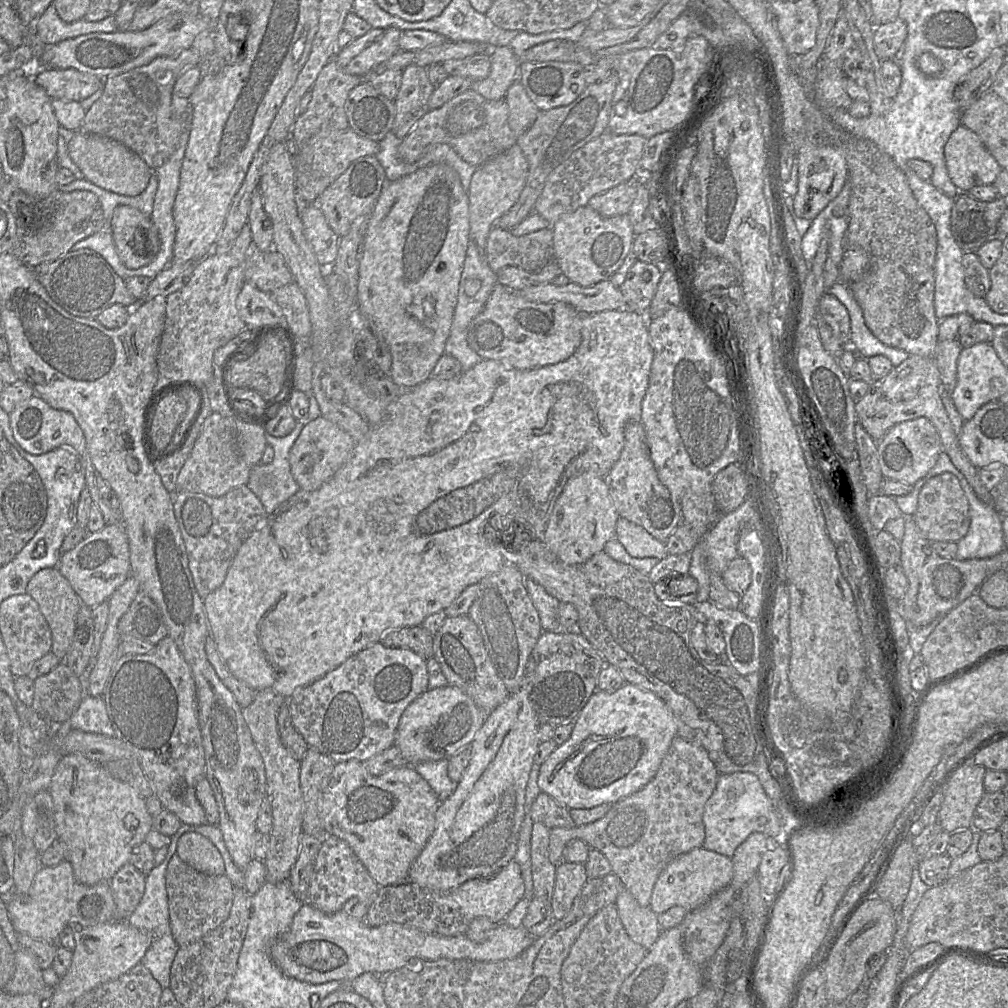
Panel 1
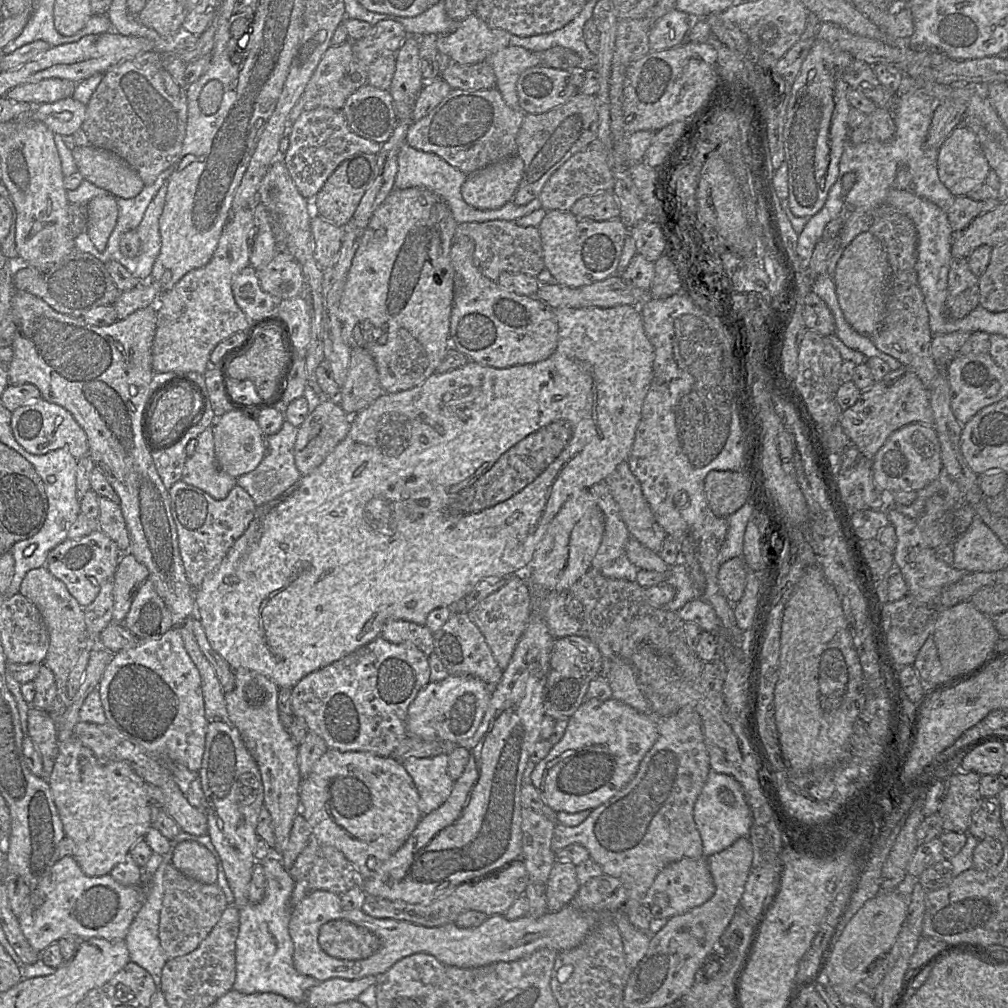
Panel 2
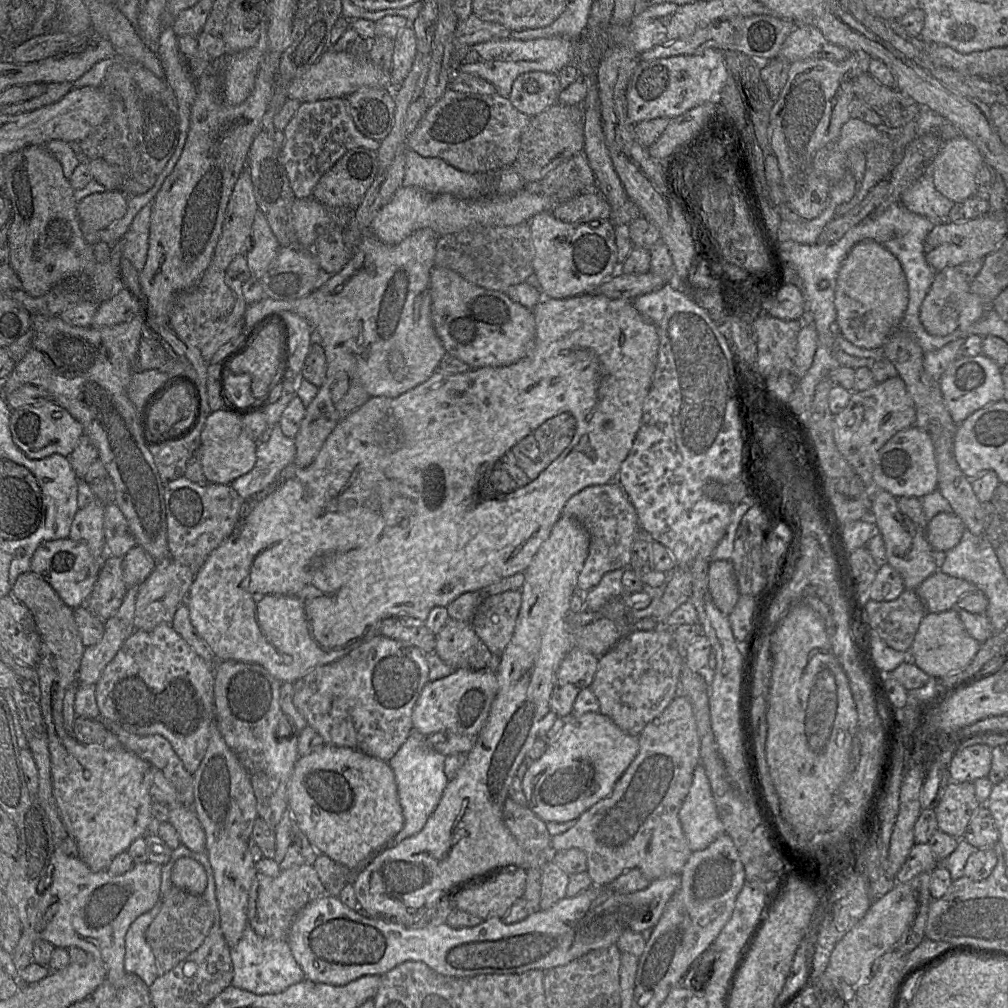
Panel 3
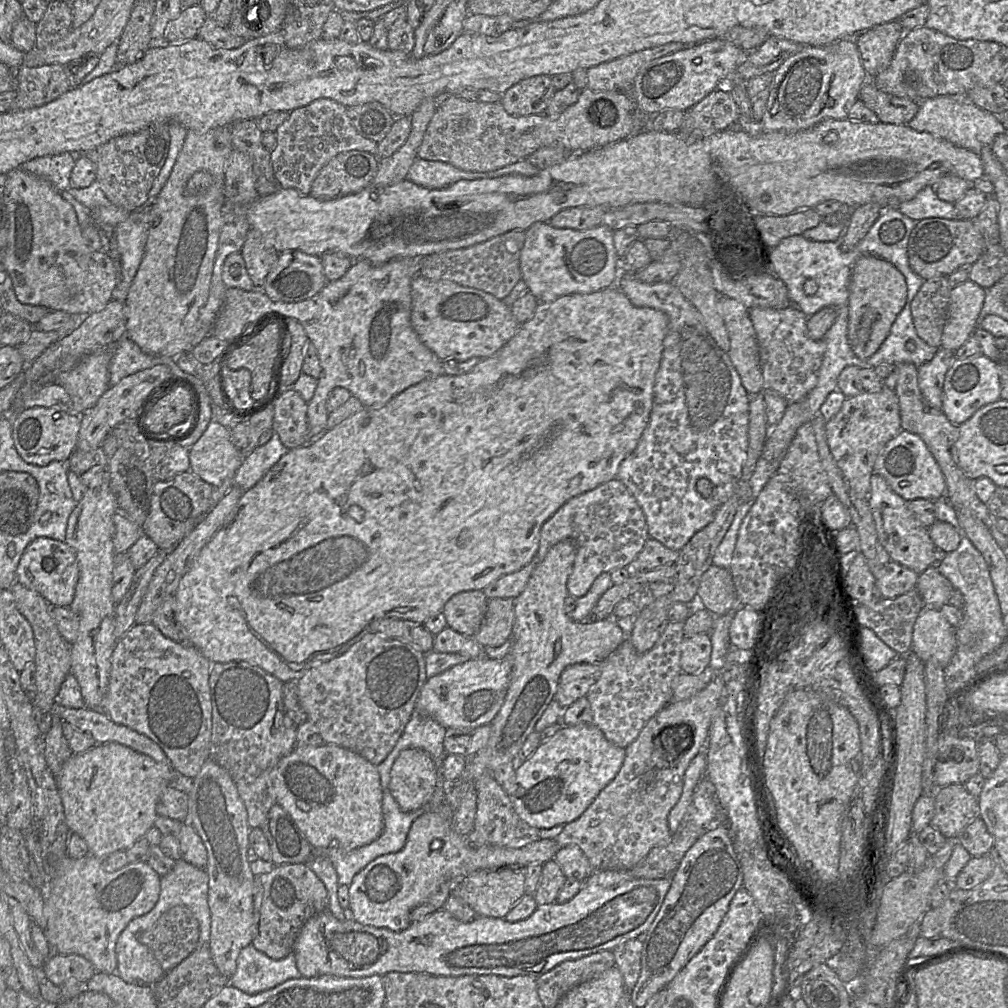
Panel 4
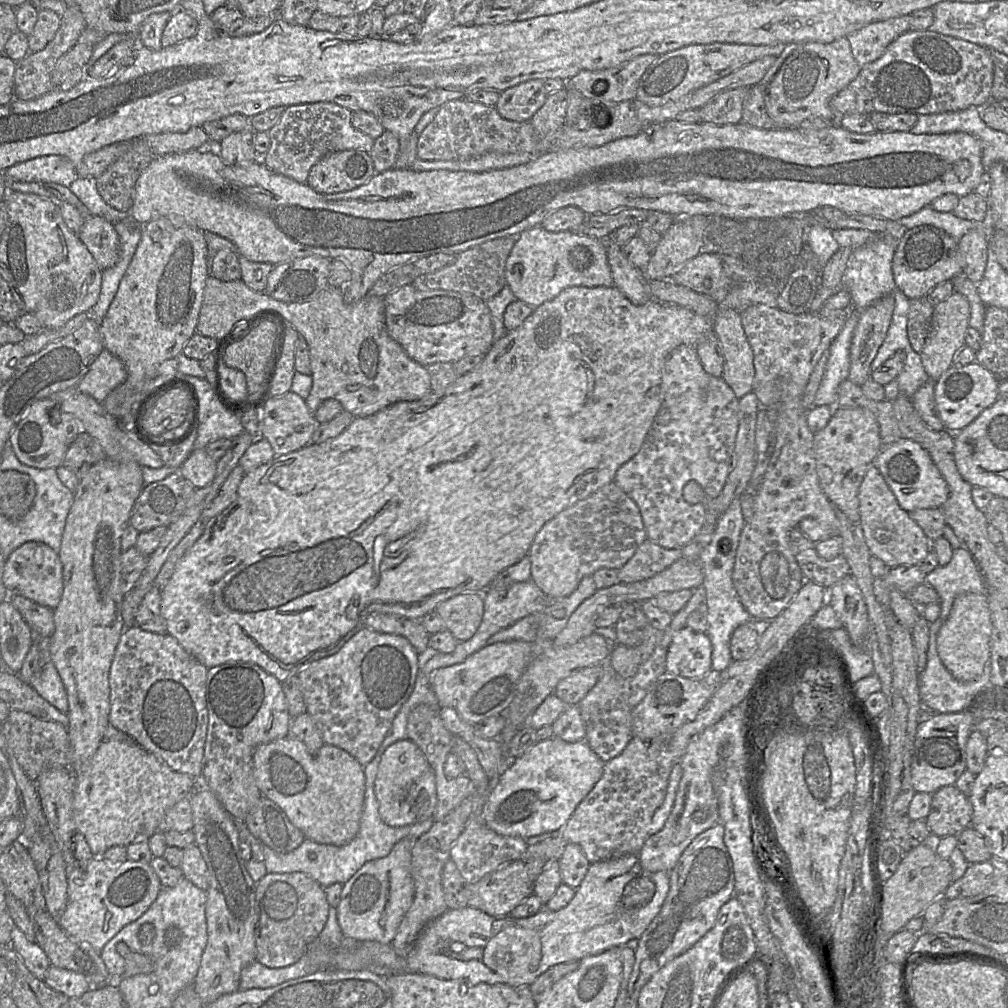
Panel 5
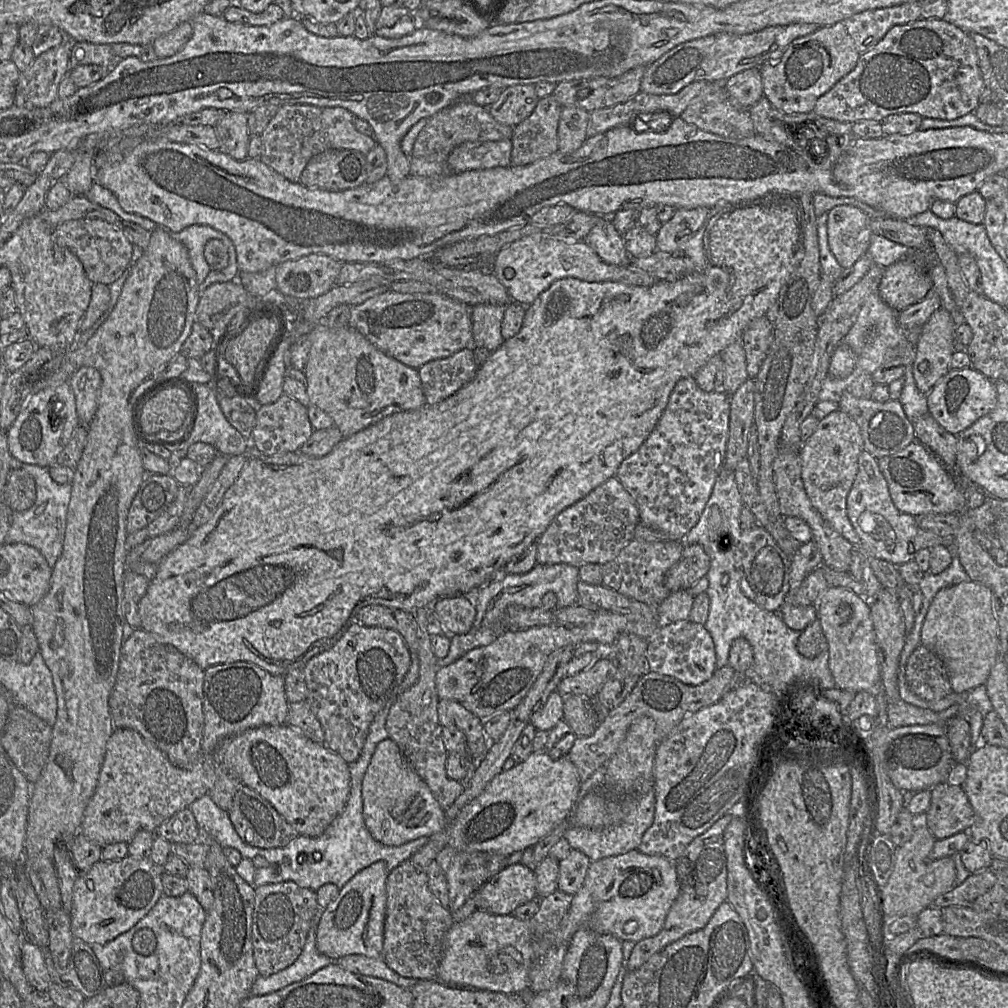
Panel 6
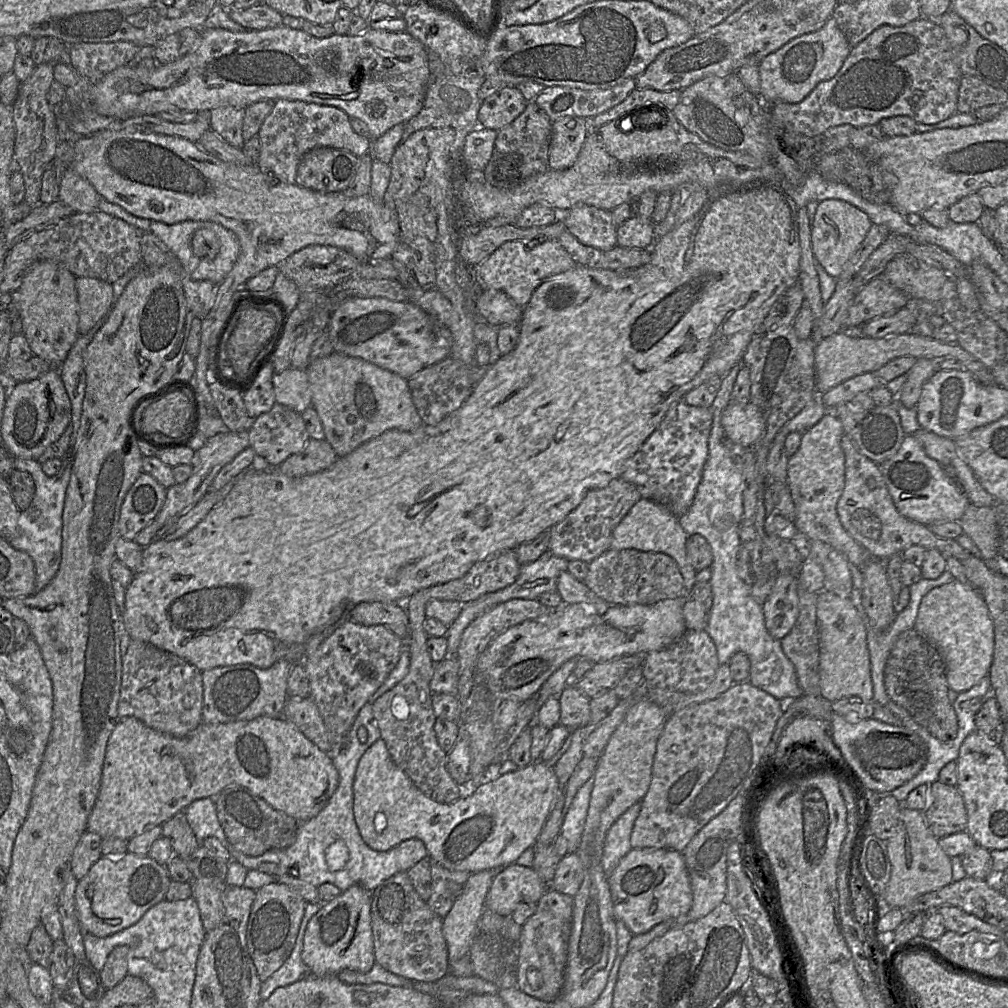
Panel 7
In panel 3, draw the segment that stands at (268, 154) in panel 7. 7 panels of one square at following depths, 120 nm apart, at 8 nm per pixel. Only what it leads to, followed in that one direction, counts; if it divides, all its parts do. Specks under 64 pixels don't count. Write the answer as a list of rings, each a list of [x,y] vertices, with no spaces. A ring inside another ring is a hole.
[[[345,98],[301,103],[283,133],[285,141],[280,149],[280,160],[296,199],[312,197],[322,175],[347,151],[362,147],[377,152],[380,147],[379,141],[365,137],[356,129]]]

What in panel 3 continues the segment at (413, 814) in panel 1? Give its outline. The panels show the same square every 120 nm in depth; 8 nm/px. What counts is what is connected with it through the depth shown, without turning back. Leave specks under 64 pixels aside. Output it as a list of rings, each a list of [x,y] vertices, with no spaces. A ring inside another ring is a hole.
[[[324,744],[307,756],[298,757],[287,785],[288,808],[312,846],[332,860],[358,871],[401,831],[404,817],[394,772],[388,762],[348,747]]]

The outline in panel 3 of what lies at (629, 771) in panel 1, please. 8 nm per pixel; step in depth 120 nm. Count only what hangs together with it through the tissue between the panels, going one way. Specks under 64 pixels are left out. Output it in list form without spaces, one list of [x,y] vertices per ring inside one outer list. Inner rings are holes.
[[[600,712],[571,715],[545,753],[527,769],[522,788],[530,809],[545,822],[578,819],[586,810],[611,794],[617,781],[636,757],[638,736],[621,730]]]

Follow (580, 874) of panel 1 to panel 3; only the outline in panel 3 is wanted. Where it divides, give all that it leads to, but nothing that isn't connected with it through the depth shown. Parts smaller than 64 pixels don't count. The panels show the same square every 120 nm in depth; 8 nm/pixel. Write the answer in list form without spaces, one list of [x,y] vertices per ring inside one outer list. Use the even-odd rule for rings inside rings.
[[[553,860],[542,868],[540,908],[548,909],[566,897],[569,875]]]

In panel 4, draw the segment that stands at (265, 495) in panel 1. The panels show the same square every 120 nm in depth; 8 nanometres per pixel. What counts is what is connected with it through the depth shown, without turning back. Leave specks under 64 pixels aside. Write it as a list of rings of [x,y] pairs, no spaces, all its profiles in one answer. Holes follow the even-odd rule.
[[[273,432],[265,445],[257,446],[244,455],[243,462],[233,477],[234,485],[243,491],[252,488],[288,451],[279,436]]]

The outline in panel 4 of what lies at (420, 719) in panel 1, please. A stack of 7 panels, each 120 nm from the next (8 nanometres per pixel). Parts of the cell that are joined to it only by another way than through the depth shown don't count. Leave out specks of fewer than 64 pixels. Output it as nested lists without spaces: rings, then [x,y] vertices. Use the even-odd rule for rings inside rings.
[[[508,658],[470,659],[428,678],[416,703],[416,712],[447,728],[475,728],[490,724],[504,703],[510,682]]]

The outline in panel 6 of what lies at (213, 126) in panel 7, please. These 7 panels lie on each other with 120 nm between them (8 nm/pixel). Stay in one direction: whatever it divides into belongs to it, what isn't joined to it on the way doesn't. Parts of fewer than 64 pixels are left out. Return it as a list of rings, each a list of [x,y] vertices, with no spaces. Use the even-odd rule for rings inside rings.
[[[227,111],[214,127],[220,142],[220,151],[235,160],[248,158],[248,144],[251,135],[247,118],[247,113]]]

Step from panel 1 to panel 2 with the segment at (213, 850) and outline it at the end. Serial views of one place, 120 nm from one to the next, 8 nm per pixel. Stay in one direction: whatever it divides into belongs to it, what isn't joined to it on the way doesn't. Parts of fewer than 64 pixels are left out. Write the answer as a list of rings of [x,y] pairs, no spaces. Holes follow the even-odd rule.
[[[182,841],[175,850],[172,864],[186,876],[204,884],[217,882],[218,866],[214,855],[195,841]]]

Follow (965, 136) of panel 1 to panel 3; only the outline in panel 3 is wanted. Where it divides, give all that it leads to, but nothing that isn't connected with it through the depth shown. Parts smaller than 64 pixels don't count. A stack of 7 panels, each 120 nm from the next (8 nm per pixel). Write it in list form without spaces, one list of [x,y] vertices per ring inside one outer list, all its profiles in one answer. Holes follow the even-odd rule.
[[[962,134],[943,143],[930,165],[935,188],[954,203],[973,196],[975,177],[985,164],[979,149]]]

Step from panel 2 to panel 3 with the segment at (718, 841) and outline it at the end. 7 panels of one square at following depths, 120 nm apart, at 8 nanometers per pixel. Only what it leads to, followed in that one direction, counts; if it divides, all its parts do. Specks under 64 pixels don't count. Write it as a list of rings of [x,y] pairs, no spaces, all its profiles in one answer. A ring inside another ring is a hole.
[[[701,763],[694,769],[689,793],[679,811],[679,820],[692,852],[707,848],[725,832]]]

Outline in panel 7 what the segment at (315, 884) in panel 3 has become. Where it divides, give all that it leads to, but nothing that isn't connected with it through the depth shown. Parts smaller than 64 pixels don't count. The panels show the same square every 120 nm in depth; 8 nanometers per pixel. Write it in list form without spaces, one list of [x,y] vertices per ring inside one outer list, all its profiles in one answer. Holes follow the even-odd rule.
[[[269,883],[256,891],[247,924],[246,942],[262,982],[276,972],[291,954],[306,904],[298,893],[282,883]]]

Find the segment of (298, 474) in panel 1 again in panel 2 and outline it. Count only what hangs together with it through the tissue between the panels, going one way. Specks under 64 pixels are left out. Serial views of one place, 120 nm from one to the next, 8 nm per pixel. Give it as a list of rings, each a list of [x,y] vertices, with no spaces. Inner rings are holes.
[[[324,397],[321,403],[310,412],[299,426],[294,446],[294,460],[301,475],[307,475],[320,466],[325,458],[347,436],[350,418],[337,403],[337,399]]]

